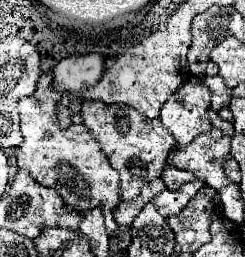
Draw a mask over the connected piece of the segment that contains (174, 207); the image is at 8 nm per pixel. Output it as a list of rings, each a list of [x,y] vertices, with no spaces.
[[[196,177],[196,181],[190,181],[190,183],[184,183],[180,189],[176,191],[162,191],[160,195],[154,197],[154,205],[158,209],[158,213],[162,217],[170,217],[170,215],[176,215],[180,213],[188,201],[196,195],[196,191],[200,191],[204,187],[204,181]]]

